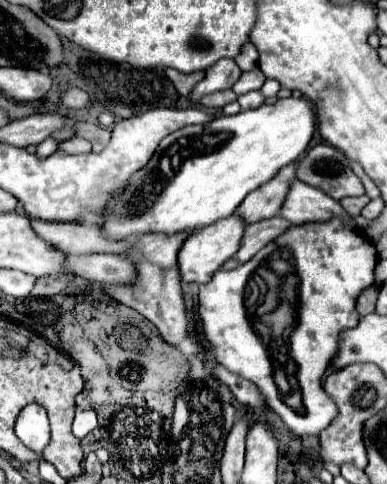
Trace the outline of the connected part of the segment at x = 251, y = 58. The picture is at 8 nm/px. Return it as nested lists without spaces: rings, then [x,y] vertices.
[[[249,42],[243,44],[239,56],[235,58],[237,66],[239,66],[243,72],[249,72],[249,70],[257,68],[257,60],[259,60],[259,52],[257,52],[257,48],[255,48],[253,44],[249,44]]]

